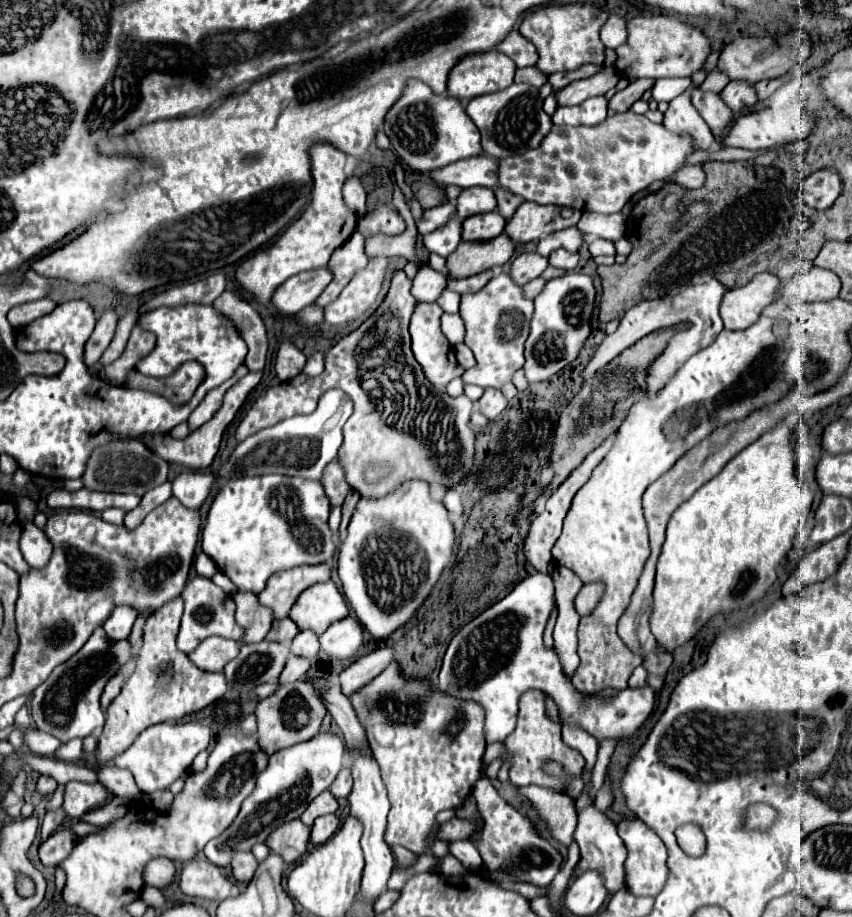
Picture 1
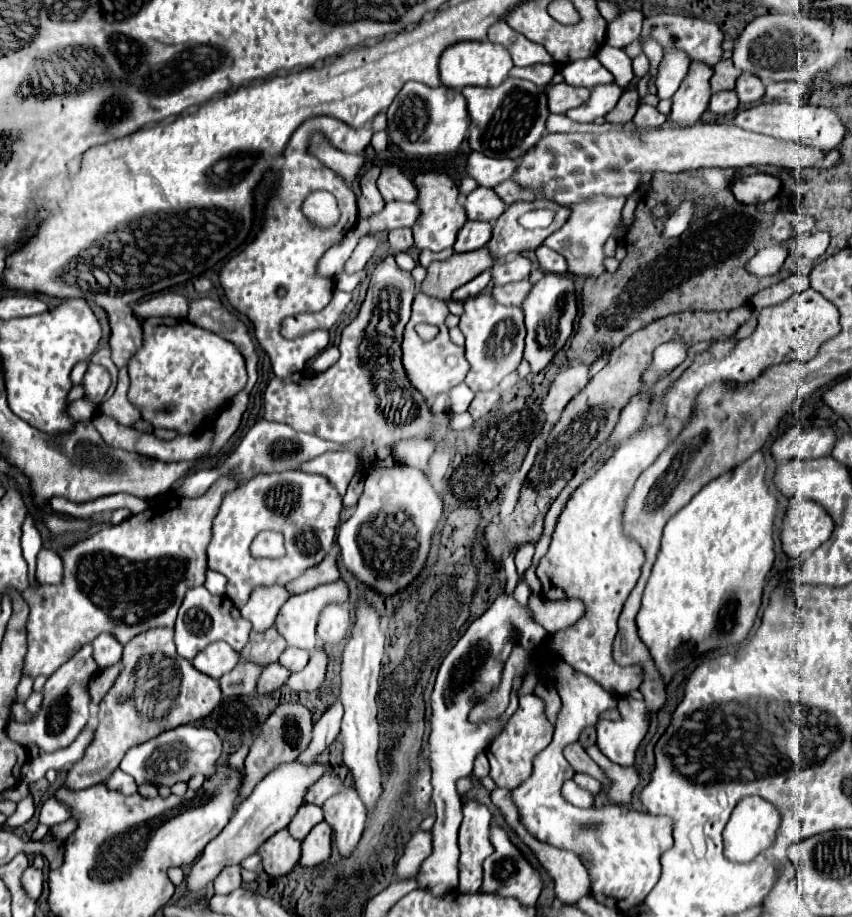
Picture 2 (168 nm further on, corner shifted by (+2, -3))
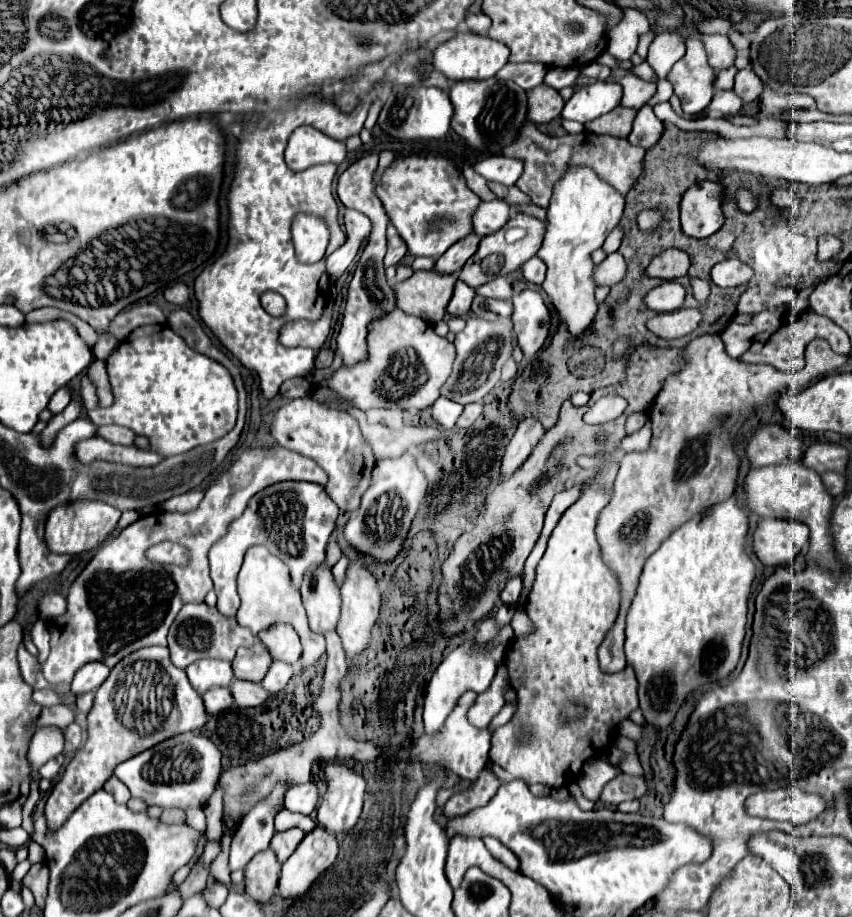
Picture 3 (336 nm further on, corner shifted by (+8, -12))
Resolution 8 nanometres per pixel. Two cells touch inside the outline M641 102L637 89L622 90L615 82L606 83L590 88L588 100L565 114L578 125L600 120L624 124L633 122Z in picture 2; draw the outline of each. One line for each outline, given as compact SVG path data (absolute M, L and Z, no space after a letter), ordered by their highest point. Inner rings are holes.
M606 83L590 88L588 100L583 105L574 107L565 113L578 125L600 121L618 103L622 90L617 83Z
M628 88L628 90L624 90L624 93L620 96L620 99L618 103L616 103L616 106L614 106L614 109L605 115L602 121L610 124L633 122L641 102L642 100L639 97L637 89Z

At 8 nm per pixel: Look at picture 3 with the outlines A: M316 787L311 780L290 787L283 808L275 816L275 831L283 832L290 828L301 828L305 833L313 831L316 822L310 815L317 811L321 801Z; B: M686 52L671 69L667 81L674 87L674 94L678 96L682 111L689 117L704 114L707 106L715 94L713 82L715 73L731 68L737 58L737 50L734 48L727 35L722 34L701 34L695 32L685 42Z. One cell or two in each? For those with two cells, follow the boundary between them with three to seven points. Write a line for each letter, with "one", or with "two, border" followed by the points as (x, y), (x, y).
A: two, border (283, 807), (285, 806), (294, 812), (310, 817)
B: two, border (690, 38), (693, 37), (701, 43), (706, 54), (707, 64), (715, 72)

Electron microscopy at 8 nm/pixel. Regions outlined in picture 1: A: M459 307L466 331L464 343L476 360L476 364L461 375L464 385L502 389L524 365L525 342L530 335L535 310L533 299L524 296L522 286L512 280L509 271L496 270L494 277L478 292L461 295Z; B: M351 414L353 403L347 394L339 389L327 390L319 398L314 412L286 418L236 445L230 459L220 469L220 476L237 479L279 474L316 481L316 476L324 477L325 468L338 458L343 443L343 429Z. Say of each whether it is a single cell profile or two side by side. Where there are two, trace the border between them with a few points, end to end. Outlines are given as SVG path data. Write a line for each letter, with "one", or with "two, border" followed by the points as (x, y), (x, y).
A: one
B: one

